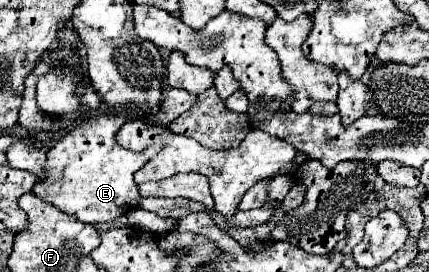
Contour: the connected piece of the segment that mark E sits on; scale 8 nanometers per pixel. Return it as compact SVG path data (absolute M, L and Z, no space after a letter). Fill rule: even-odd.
M122 110L122 112L104 112L92 114L82 120L76 128L68 130L46 154L46 174L48 178L34 184L32 192L58 206L60 210L76 216L82 222L98 224L116 220L126 214L130 208L140 204L138 186L134 184L134 174L148 164L148 160L162 149L159 144L153 144L142 152L130 152L116 144L116 132L124 120L138 118L136 110Z

